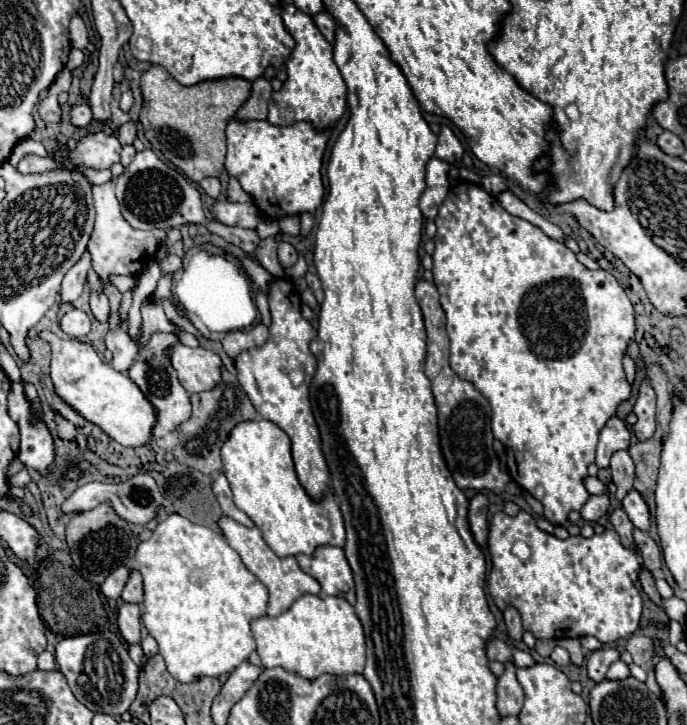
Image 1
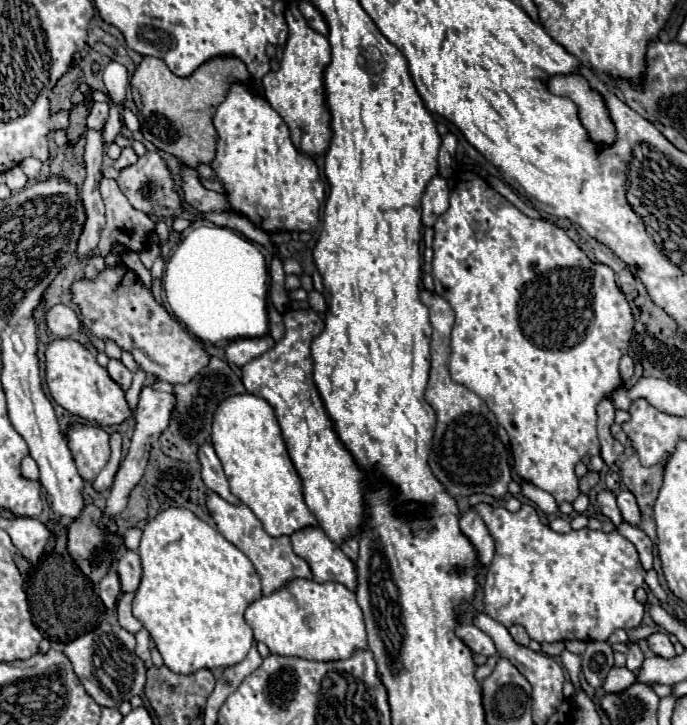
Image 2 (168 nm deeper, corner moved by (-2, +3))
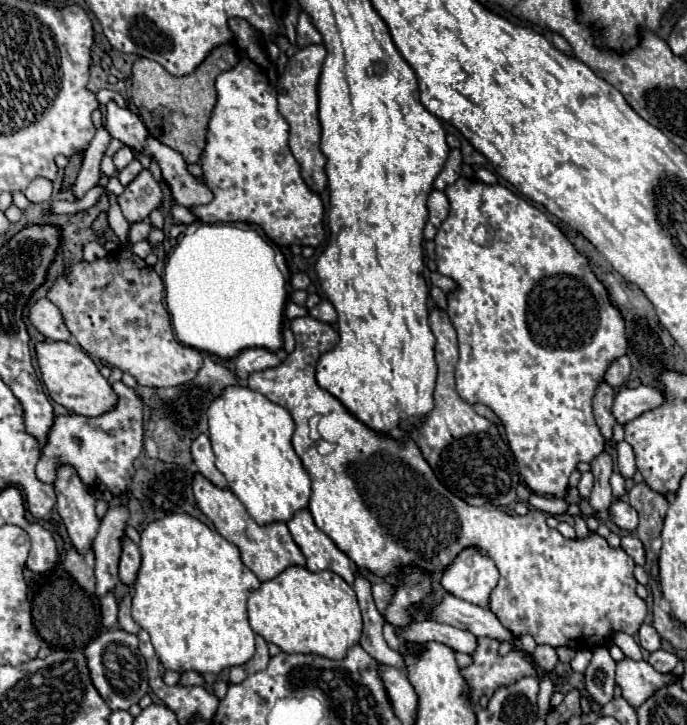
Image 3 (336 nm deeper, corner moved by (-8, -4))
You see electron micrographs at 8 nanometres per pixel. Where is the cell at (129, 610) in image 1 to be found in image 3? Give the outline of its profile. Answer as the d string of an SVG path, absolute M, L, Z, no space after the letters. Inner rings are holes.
M126 595L120 603L118 603L118 625L120 625L120 629L124 629L124 631L128 631L128 633L138 633L140 631L140 627L134 623L134 619L130 617L130 607L132 607L132 597L130 595Z

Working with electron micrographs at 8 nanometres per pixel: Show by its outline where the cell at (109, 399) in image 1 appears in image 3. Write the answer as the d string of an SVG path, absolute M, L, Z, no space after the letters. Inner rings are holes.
M42 341L36 343L36 359L50 397L56 403L64 405L68 411L84 417L96 417L104 411L110 411L116 405L116 395L112 395L110 383L100 375L94 361L80 347L74 347L68 341Z

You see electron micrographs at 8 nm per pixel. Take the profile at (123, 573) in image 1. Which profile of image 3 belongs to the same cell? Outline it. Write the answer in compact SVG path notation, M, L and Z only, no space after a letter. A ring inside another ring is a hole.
M112 593L104 595L100 599L100 613L102 613L102 625L104 627L114 627L118 621L118 603Z

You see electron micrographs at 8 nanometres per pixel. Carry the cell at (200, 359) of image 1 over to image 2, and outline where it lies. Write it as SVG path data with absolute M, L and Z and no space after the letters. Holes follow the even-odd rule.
M106 268L94 282L74 282L72 294L72 300L80 306L84 324L90 332L98 338L110 338L120 348L130 350L144 372L170 384L188 384L202 368L208 366L210 354L204 350L202 342L192 338L180 322L154 300L130 268Z

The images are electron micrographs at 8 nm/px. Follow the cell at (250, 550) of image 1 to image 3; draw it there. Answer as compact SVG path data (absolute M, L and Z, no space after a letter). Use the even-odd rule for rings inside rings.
M196 473L194 481L192 481L192 491L194 491L194 499L196 505L200 507L200 511L214 523L216 531L230 543L234 543L240 549L240 557L242 563L254 571L254 575L260 581L268 581L274 579L276 575L280 575L286 567L290 565L304 565L304 555L300 551L300 547L294 543L286 523L276 521L270 525L258 525L246 511L246 507L240 503L240 499L226 487L216 487L214 483L210 483L204 475Z

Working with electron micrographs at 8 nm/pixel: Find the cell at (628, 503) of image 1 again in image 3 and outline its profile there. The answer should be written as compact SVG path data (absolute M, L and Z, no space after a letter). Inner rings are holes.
M620 499L610 505L610 517L624 531L634 531L638 525L636 511L626 501L620 501Z

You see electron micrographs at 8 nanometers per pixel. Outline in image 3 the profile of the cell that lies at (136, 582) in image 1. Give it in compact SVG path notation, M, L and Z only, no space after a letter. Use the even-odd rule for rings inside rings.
M122 537L122 553L120 553L120 581L132 585L136 579L136 571L140 569L140 549L128 537Z

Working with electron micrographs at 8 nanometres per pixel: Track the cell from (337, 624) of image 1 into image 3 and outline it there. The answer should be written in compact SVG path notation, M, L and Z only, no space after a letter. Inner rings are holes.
M300 565L286 567L248 599L250 627L286 653L314 653L328 659L342 659L348 647L362 635L362 615L356 593L342 577L332 571L308 571Z

